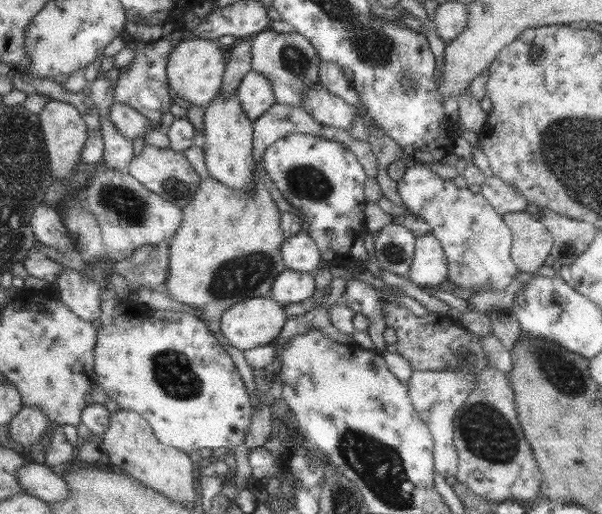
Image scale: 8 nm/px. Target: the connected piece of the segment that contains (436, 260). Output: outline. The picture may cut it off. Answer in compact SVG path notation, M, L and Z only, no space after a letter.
M429 233L415 237L413 262L406 276L421 288L439 286L448 278L446 258L442 245L434 235Z

